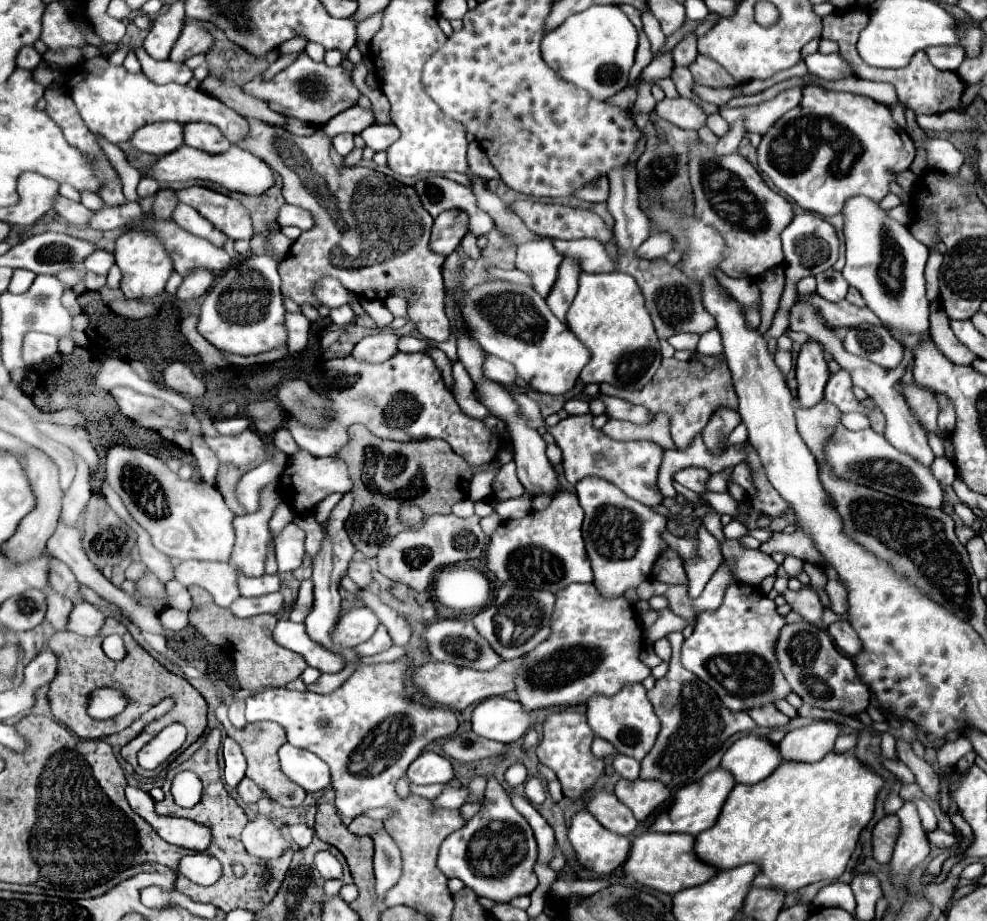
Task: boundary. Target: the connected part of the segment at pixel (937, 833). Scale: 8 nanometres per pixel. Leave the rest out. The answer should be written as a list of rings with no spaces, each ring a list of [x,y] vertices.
[[[941,829],[927,831],[927,839],[929,839],[931,845],[941,847],[941,849],[947,849],[947,847],[951,847],[955,843],[955,837],[949,835],[949,833],[945,833],[945,831],[941,831]]]

